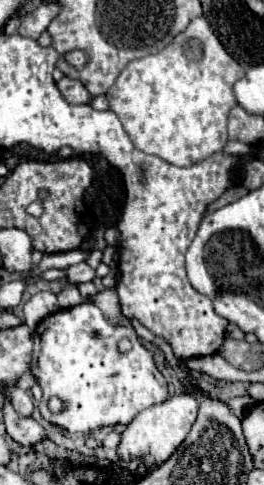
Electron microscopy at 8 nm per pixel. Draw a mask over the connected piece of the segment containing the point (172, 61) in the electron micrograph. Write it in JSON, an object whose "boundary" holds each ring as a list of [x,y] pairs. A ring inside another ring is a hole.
{"boundary":[[[194,18],[162,52],[132,60],[106,98],[138,150],[174,166],[190,166],[224,150],[228,114],[236,106],[232,86],[242,76],[244,68],[224,50],[208,22]]]}

